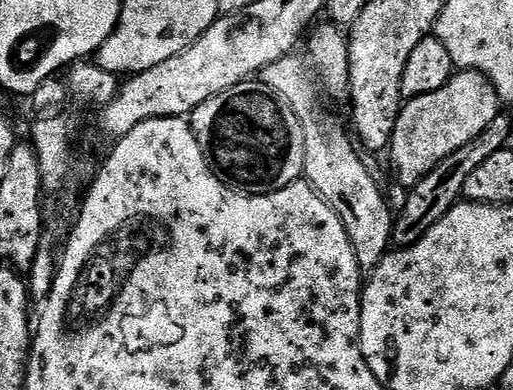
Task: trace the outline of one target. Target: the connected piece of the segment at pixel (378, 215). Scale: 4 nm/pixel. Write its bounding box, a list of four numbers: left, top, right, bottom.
[259,57,394,272]

